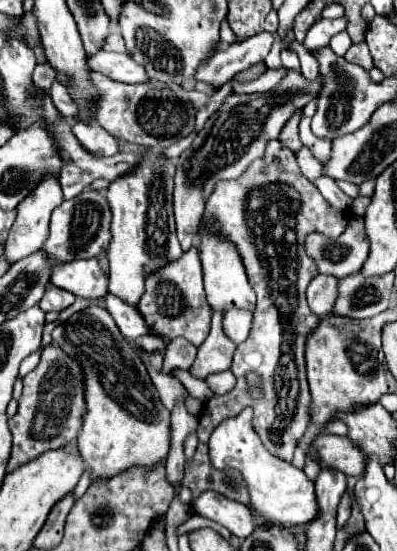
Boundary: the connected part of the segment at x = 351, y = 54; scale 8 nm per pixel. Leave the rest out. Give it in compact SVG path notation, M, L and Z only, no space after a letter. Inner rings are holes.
M361 42L361 44L353 44L347 52L345 52L345 60L347 62L353 62L353 64L359 64L361 68L365 70L371 70L373 68L373 60L369 56L369 50L367 50L367 44Z

